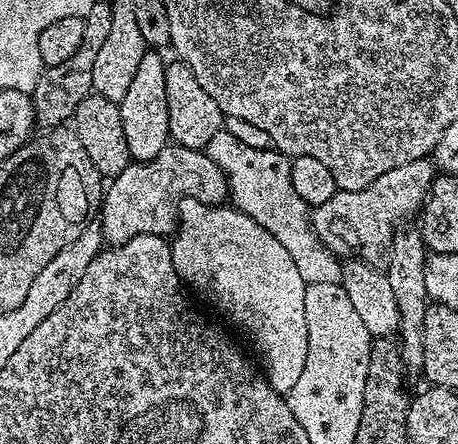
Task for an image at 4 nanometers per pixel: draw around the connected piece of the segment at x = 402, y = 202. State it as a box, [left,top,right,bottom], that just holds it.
[312,159,436,265]

